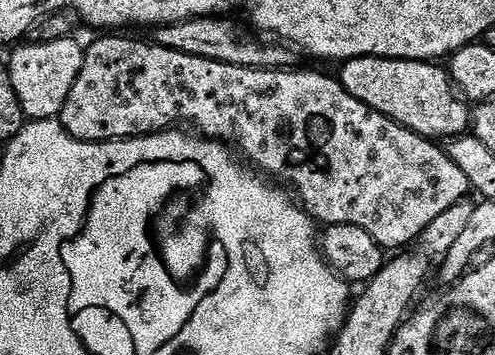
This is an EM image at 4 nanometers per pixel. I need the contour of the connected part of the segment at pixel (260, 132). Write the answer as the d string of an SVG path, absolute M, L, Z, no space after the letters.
M103 35L100 36L103 37L100 41L86 46L83 54L83 66L73 83L73 91L69 91L69 99L65 99L65 107L61 107L57 118L59 124L63 126L63 130L73 139L78 141L119 141L123 137L145 137L149 133L162 133L172 127L186 126L183 124L186 121L191 121L190 128L200 134L214 135L216 138L226 139L228 142L236 141L240 149L238 152L240 154L243 152L248 157L246 160L256 170L270 175L280 186L290 187L298 204L306 209L316 222L322 223L324 226L356 225L361 227L365 231L369 231L369 235L373 235L373 239L377 239L377 243L387 251L399 251L410 246L407 245L410 241L418 242L429 227L429 223L433 223L433 219L437 219L437 215L449 211L449 207L453 207L453 203L464 200L472 192L469 179L465 179L465 171L461 171L461 167L457 167L457 163L453 163L453 159L447 154L447 150L442 144L436 143L432 138L414 133L413 130L407 129L393 119L382 117L377 111L373 111L365 103L361 103L361 99L353 99L353 95L349 95L349 91L345 91L343 84L334 76L326 77L323 73L314 73L311 69L299 69L300 67L254 69L253 67L230 65L213 59L185 55L176 49L161 47L150 40L147 40L148 42L134 41L131 37L119 36L123 35Z

